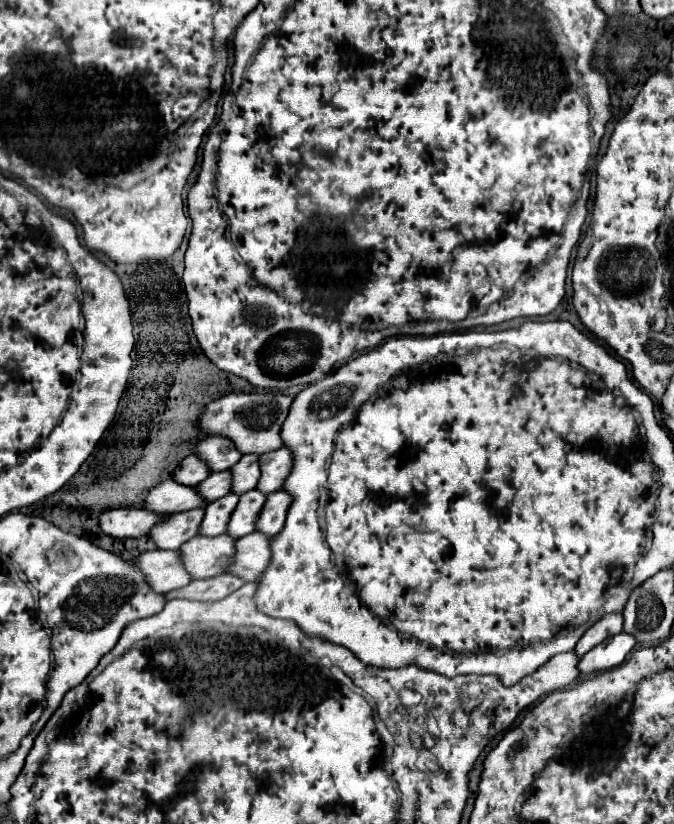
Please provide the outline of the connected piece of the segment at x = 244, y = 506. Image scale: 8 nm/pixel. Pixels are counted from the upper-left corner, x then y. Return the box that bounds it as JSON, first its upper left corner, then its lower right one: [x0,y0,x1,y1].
[228,490,266,538]

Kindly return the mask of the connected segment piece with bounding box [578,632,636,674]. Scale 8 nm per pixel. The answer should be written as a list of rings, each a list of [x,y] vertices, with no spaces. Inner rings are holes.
[[[620,632],[608,640],[604,640],[602,644],[594,646],[590,652],[586,652],[580,660],[580,672],[582,674],[592,674],[596,670],[608,670],[614,666],[620,666],[628,652],[634,648],[636,640],[632,636],[628,636],[626,632]]]

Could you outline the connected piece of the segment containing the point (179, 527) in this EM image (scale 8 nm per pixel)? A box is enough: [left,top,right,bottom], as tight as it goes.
[152,508,204,550]

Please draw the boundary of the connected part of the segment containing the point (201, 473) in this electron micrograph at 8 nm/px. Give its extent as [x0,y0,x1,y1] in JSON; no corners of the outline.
[174,454,210,486]

